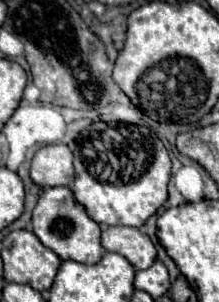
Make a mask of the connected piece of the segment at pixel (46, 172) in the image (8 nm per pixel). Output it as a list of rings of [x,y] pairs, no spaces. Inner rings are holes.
[[[65,144],[43,146],[31,160],[31,178],[39,186],[71,186],[73,154]]]

